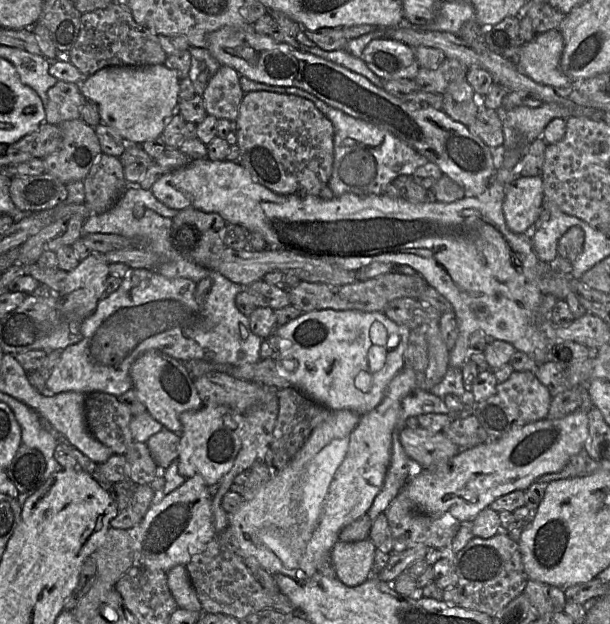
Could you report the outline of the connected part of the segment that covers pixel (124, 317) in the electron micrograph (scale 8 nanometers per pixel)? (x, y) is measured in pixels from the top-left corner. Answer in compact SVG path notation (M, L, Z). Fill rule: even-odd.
M129 269L119 288L105 295L95 311L83 320L81 339L61 351L58 363L45 381L52 395L62 392L103 392L119 397L133 388L130 368L143 353L155 350L181 362L204 360L218 364L257 363L262 338L250 329L247 316L235 305L242 286L212 271L209 295L203 304L195 299L197 283L167 278L155 270Z

